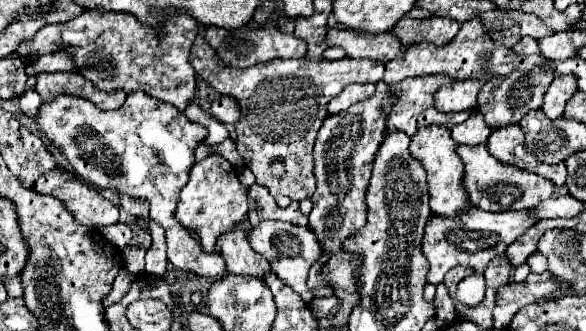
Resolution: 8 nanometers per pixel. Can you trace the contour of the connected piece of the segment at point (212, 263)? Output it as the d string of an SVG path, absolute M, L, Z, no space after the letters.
M143 91L129 93L125 105L115 111L101 111L83 97L57 95L55 99L41 103L35 123L39 133L61 151L73 171L87 183L97 189L107 189L117 195L127 193L151 203L151 219L165 229L169 263L177 269L213 279L227 275L223 257L219 253L203 253L197 235L185 231L185 227L175 221L179 191L195 165L195 147L207 135L201 125L191 123L171 103L159 103L159 99L143 95Z

